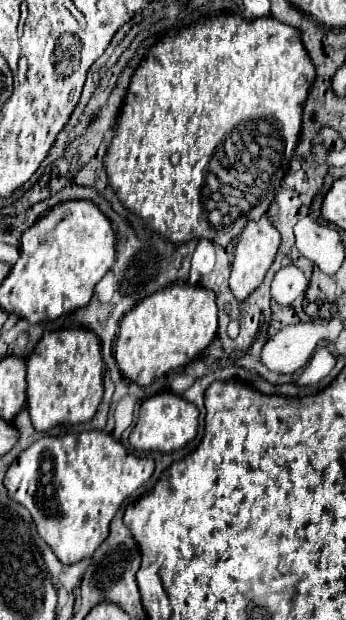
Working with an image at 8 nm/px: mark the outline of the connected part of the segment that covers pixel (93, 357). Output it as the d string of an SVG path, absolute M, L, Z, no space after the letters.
M76 328L46 332L42 340L32 350L26 360L28 366L28 400L26 408L30 412L36 430L46 432L56 424L80 424L88 422L102 400L102 372L104 362L100 356L100 340L94 332Z

